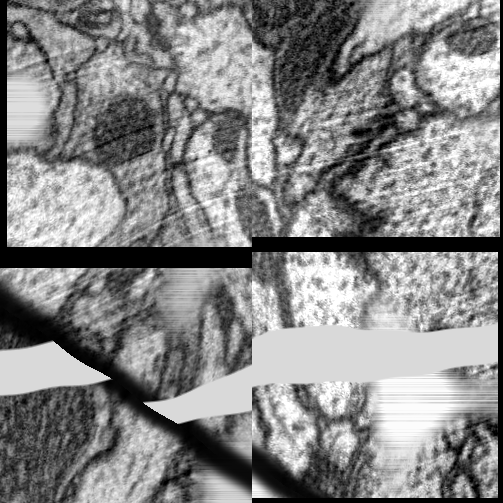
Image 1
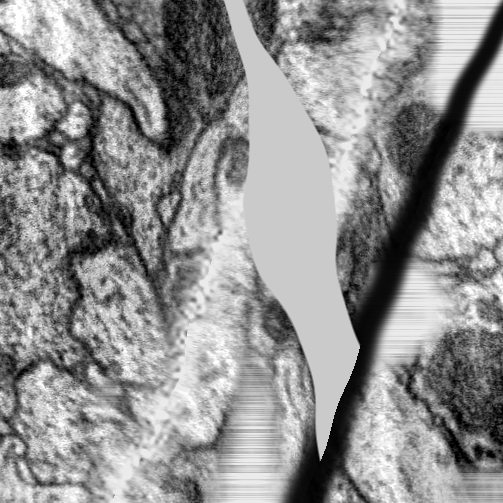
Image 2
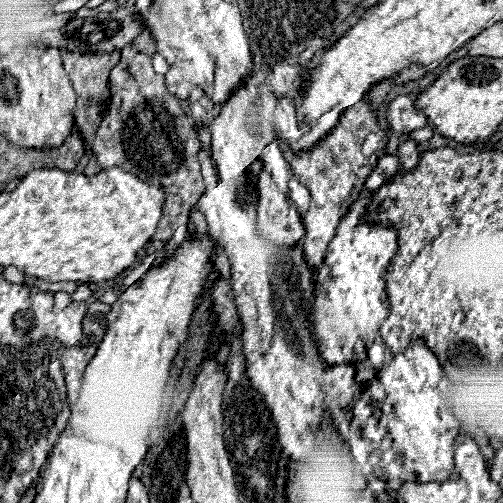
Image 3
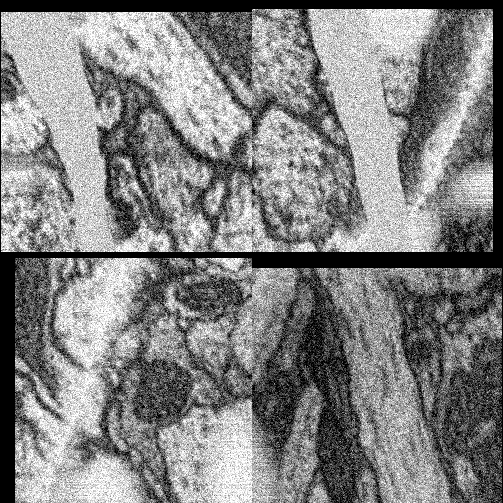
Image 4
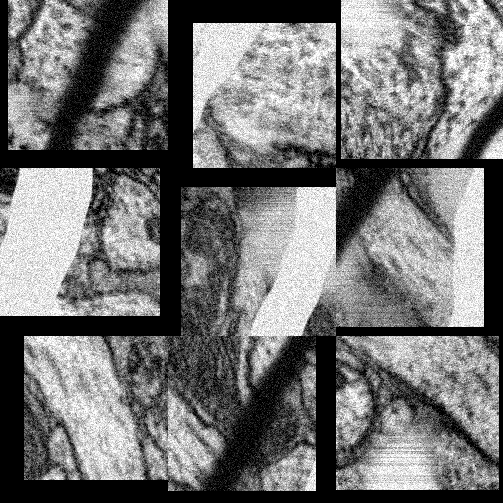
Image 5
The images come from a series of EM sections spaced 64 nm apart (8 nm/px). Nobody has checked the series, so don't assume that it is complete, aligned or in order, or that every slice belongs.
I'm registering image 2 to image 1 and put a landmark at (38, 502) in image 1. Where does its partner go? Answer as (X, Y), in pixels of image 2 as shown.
(479, 443)

